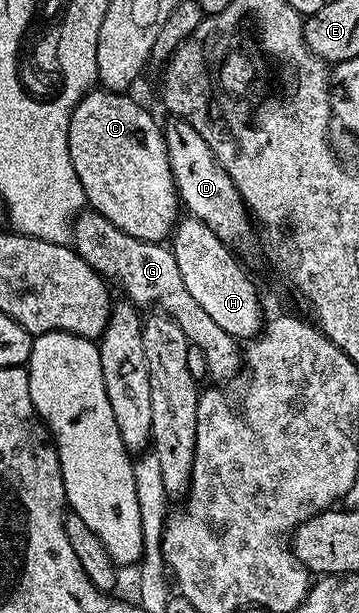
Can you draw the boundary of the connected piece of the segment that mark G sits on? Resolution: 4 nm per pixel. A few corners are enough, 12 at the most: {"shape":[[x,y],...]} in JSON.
{"shape":[[93,208],[73,249],[139,308],[157,307],[234,378],[239,339],[188,292],[169,245],[128,236]]}

